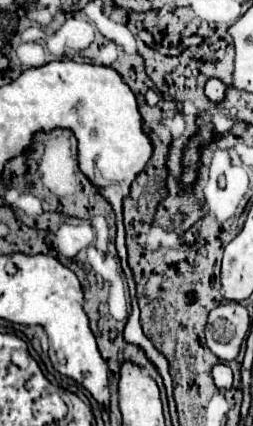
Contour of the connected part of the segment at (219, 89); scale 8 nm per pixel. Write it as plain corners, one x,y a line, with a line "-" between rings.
211,78
207,80
204,92
209,100
217,102
217,100
223,100
223,96
225,96
225,86
221,84
219,79

